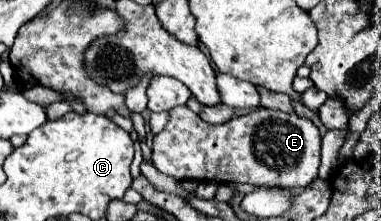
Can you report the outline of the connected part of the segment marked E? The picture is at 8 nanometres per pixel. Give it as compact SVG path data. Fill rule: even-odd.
M183 105L169 111L165 129L153 139L151 159L161 173L177 181L303 187L317 177L321 135L309 119L277 109L259 107L223 125L211 125Z

